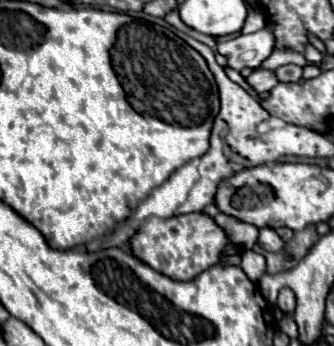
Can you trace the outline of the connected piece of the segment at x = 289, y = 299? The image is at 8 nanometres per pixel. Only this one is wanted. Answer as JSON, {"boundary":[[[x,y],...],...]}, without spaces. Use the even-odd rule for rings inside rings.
{"boundary":[[[281,288],[281,290],[279,290],[277,304],[279,304],[279,308],[281,308],[285,314],[293,314],[293,310],[295,310],[295,294],[293,294],[289,288]]]}

